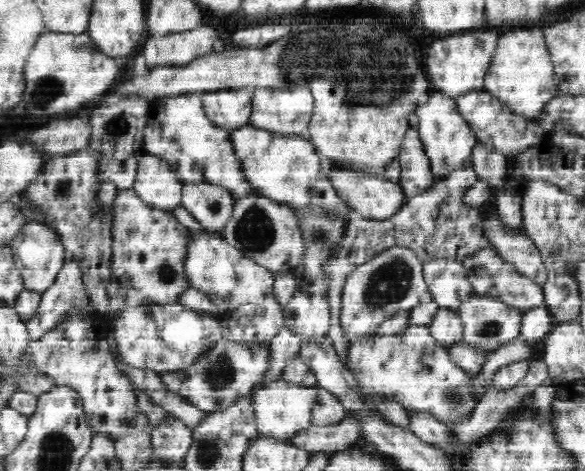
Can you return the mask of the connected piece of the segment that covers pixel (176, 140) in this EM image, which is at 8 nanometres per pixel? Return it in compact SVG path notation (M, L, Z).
M205 91L184 93L170 98L150 100L150 112L144 134L146 151L169 163L176 177L186 185L210 183L224 187L236 199L262 196L254 188L238 159L232 131L216 126L205 113Z

